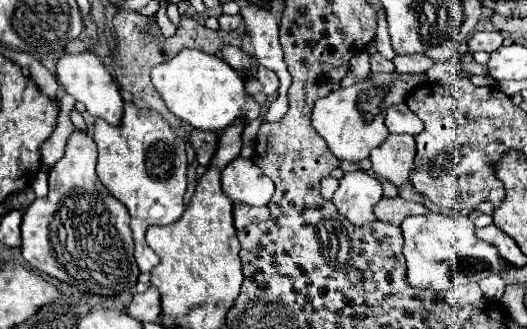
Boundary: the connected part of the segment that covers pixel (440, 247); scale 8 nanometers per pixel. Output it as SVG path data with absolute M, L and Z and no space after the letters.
M426 213L404 219L400 225L404 237L404 257L408 267L408 283L412 287L446 291L454 287L454 277L474 277L474 275L498 275L510 265L498 257L496 249L486 241L478 239L474 225L466 215L444 215Z

